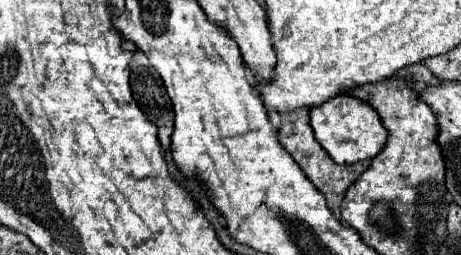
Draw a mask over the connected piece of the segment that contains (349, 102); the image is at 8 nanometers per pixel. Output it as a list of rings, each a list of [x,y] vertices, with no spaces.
[[[337,95],[329,99],[329,109],[327,101],[311,109],[311,127],[315,131],[315,139],[319,145],[333,157],[335,163],[339,165],[351,165],[357,161],[373,159],[375,155],[381,153],[387,141],[387,129],[383,127],[379,115],[371,105],[365,101],[359,101],[351,95]]]

